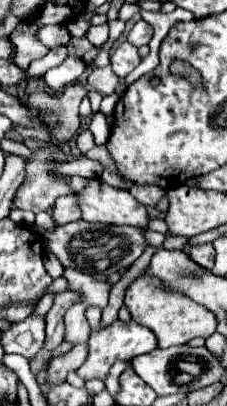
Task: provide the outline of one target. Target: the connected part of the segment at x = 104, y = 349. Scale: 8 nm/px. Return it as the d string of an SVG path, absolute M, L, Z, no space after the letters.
M89 307L89 309L85 311L85 317L87 317L89 327L91 327L91 335L89 335L89 339L87 339L89 355L87 355L85 363L77 369L77 375L79 375L81 379L85 379L85 381L87 381L87 379L95 379L95 377L103 381L115 361L127 361L127 359L137 357L137 355L141 355L141 353L151 353L151 351L157 347L155 335L153 335L147 327L137 325L135 321L123 323L121 319L117 319L117 321L113 321L111 325L103 327L103 325L101 325L101 309L99 309L99 307Z

